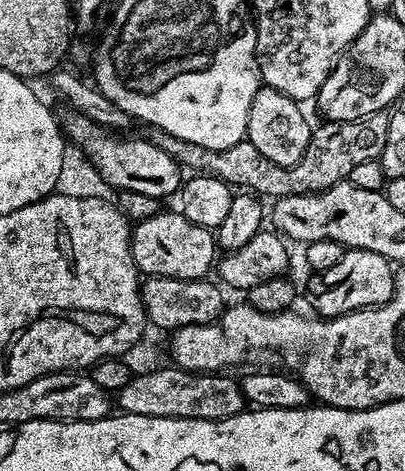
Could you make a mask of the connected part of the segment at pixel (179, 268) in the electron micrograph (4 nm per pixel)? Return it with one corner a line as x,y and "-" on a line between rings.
162,209
150,219
140,220
132,228
131,253
142,276
154,279
204,279
214,270
219,248
210,228
187,221
187,217
176,210

